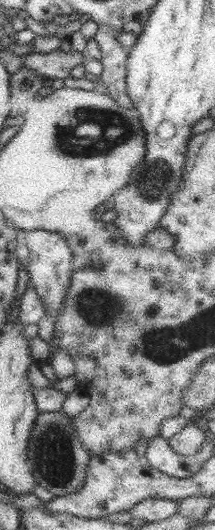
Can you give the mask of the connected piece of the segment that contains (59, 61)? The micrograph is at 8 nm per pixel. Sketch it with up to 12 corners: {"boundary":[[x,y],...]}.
{"boundary":[[86,53],[27,54],[24,67],[53,81],[70,77]]}

